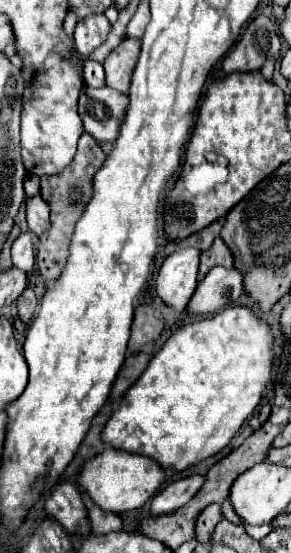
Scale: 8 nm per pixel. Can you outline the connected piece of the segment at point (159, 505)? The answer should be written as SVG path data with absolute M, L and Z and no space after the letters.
M190 475L190 477L170 483L158 495L154 495L152 505L150 505L150 515L160 517L160 515L174 513L182 505L186 505L200 491L202 485L204 485L202 475Z

